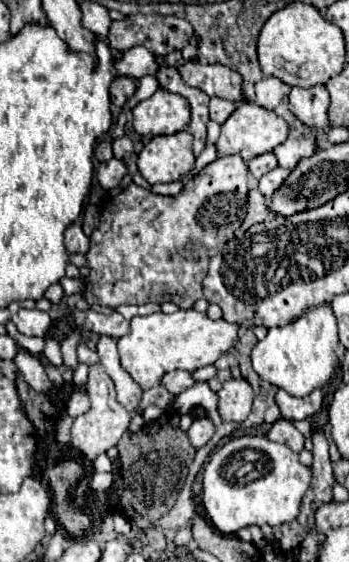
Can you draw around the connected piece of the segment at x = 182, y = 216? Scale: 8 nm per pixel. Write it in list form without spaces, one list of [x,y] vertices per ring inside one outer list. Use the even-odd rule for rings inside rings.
[[[240,155],[218,157],[206,165],[178,195],[166,197],[156,195],[148,189],[130,183],[118,195],[110,199],[108,209],[100,217],[100,225],[94,229],[90,241],[92,247],[86,253],[90,277],[84,289],[84,299],[94,305],[94,297],[104,307],[118,305],[144,305],[144,303],[162,303],[170,301],[180,309],[192,309],[192,305],[202,299],[202,279],[208,273],[208,261],[222,251],[228,239],[234,237],[234,231],[242,225],[246,217],[246,199],[248,199],[248,165]]]

